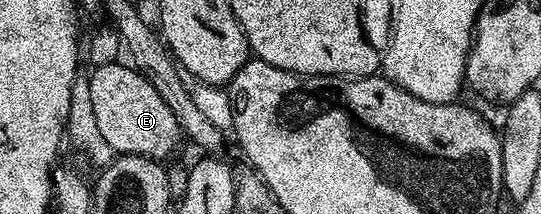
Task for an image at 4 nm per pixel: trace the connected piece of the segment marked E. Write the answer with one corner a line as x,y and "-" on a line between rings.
124,61
95,68
88,77
89,105
106,145
120,155
141,155
168,161
182,143
182,132
170,105
158,97
158,89
146,81
135,67

